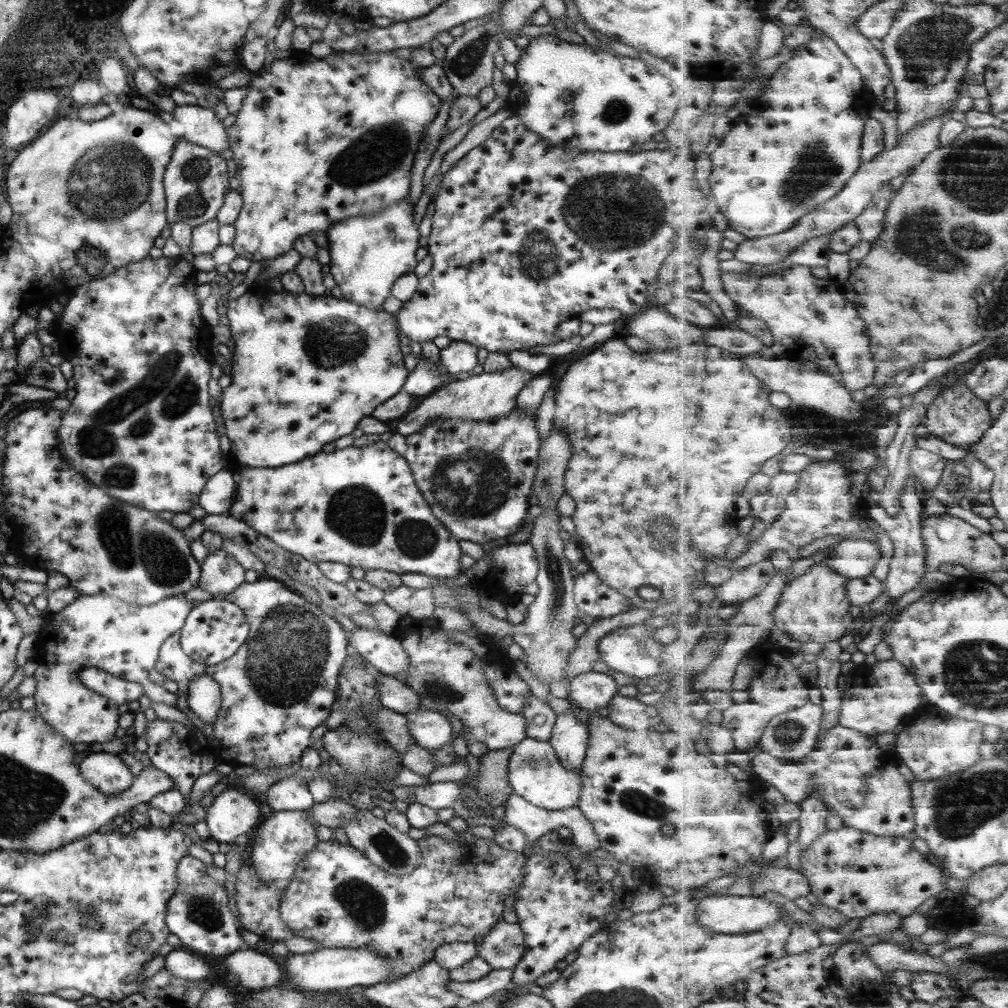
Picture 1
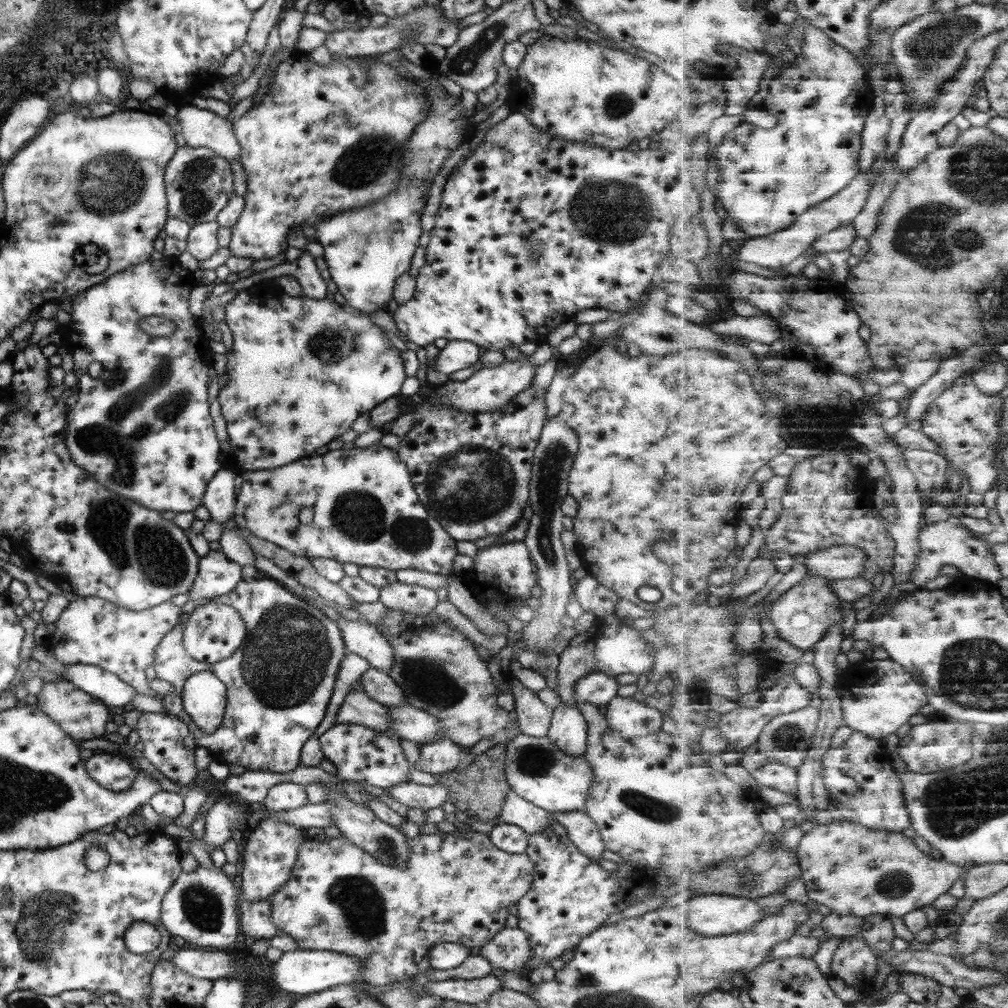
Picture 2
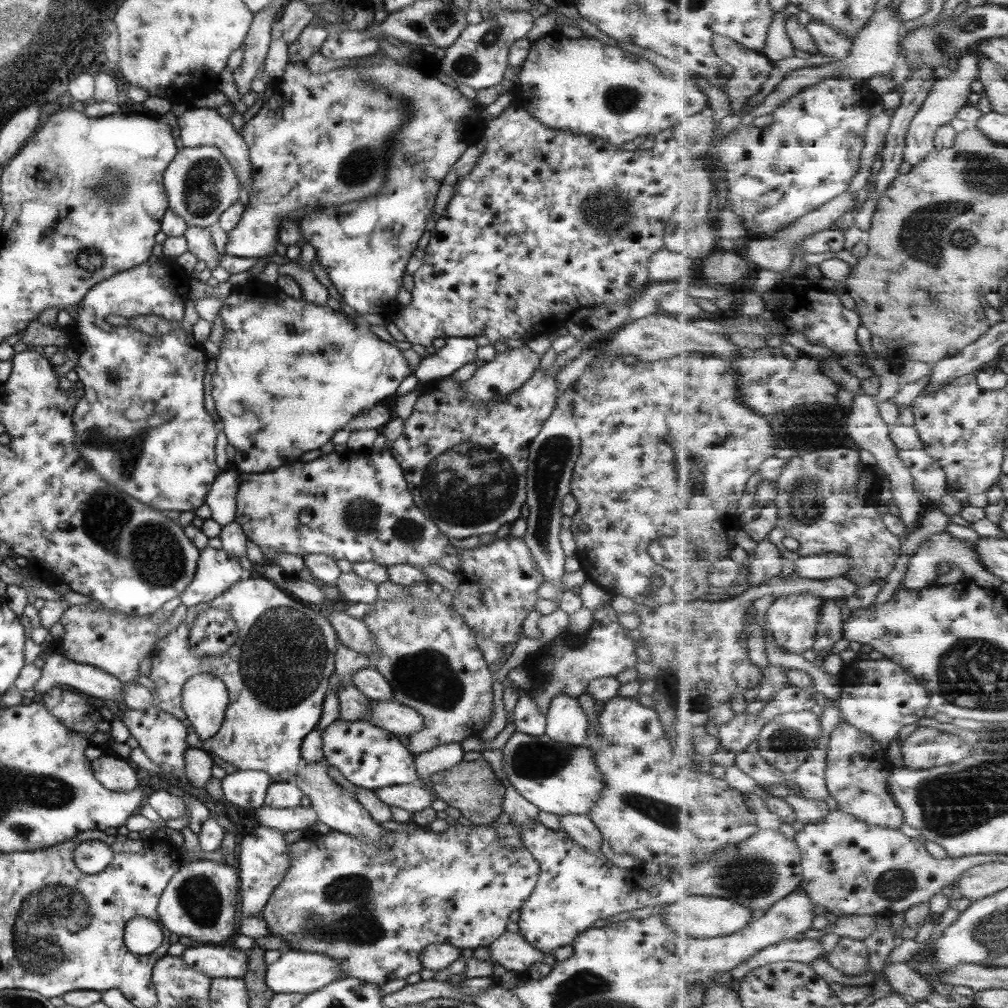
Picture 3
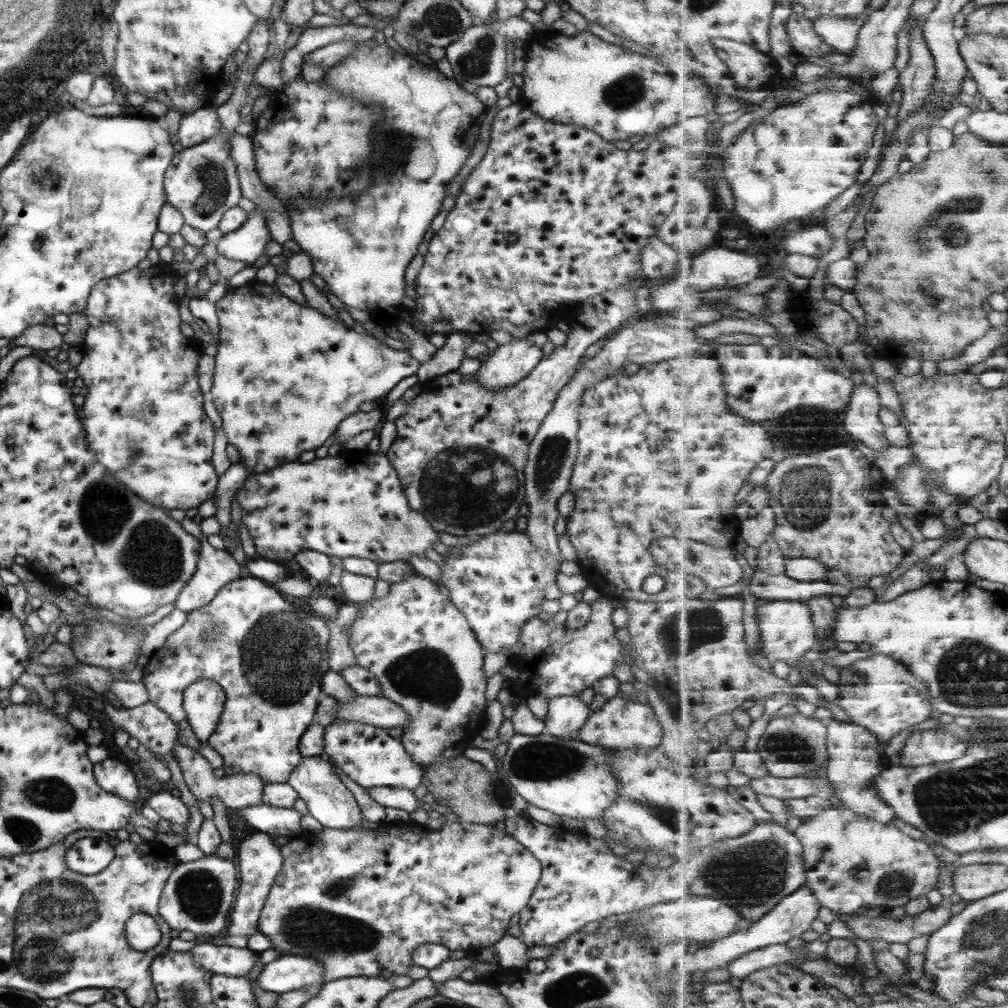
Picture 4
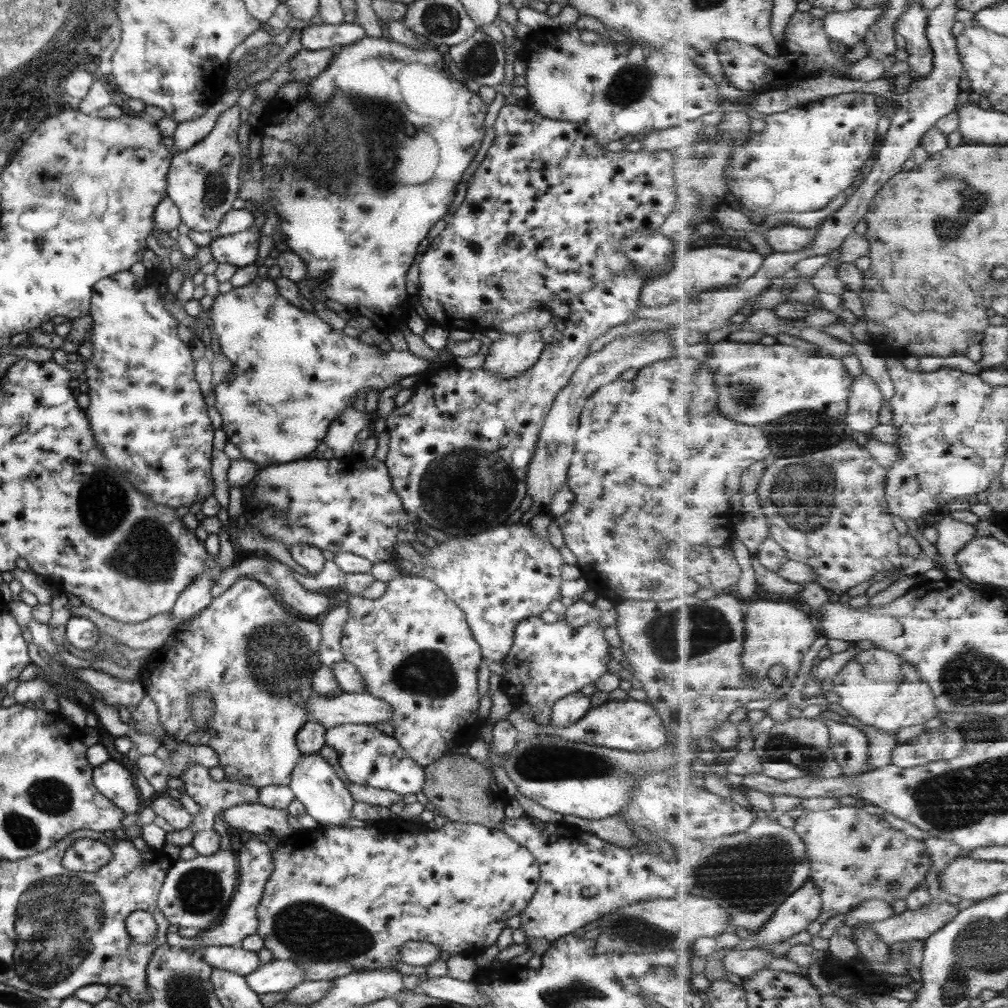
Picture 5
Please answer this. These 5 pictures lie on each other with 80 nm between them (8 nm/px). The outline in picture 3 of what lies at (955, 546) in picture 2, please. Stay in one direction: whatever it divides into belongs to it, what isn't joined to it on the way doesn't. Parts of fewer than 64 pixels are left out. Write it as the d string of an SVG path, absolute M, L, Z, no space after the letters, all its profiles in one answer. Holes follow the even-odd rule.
M945 530L939 534L930 536L924 541L927 543L924 545L919 544L918 551L910 558L905 578L901 581L904 587L901 588L907 588L909 590L922 589L935 584L939 577L937 575L937 566L941 562L947 562L950 565L957 566L965 573L967 578L976 581L983 588L997 590L1003 584L1004 580L1001 580L1000 576L995 576L993 572L987 570L987 567L982 563L980 554L976 551L976 543L969 544L965 540L957 540L957 538L953 538Z

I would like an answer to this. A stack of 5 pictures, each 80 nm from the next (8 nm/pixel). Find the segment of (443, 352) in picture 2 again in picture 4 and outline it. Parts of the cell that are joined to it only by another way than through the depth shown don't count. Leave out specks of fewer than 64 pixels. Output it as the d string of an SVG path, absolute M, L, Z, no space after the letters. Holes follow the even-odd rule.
M451 333L446 335L445 342L438 348L433 356L420 364L415 371L418 383L425 383L430 378L447 374L447 372L457 371L461 359L464 358L466 346L473 341L471 333Z

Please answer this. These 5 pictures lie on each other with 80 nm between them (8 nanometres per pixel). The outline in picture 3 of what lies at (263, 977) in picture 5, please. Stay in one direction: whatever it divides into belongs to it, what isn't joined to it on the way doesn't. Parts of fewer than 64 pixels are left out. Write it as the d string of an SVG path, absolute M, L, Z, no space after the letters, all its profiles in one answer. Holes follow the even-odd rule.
M282 950L279 958L267 965L264 983L275 995L306 995L343 977L340 972L341 964L323 954Z

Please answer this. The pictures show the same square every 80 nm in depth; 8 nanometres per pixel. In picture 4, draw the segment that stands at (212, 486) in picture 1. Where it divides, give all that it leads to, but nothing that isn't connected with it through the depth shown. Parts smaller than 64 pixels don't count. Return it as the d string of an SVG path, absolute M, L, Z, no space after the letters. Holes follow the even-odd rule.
M238 462L229 466L229 469L218 478L214 496L211 499L215 503L216 511L214 513L215 520L220 525L219 534L225 544L226 532L231 524L229 514L229 500L238 488L241 488L245 479L249 476L249 471L245 466L241 466Z

